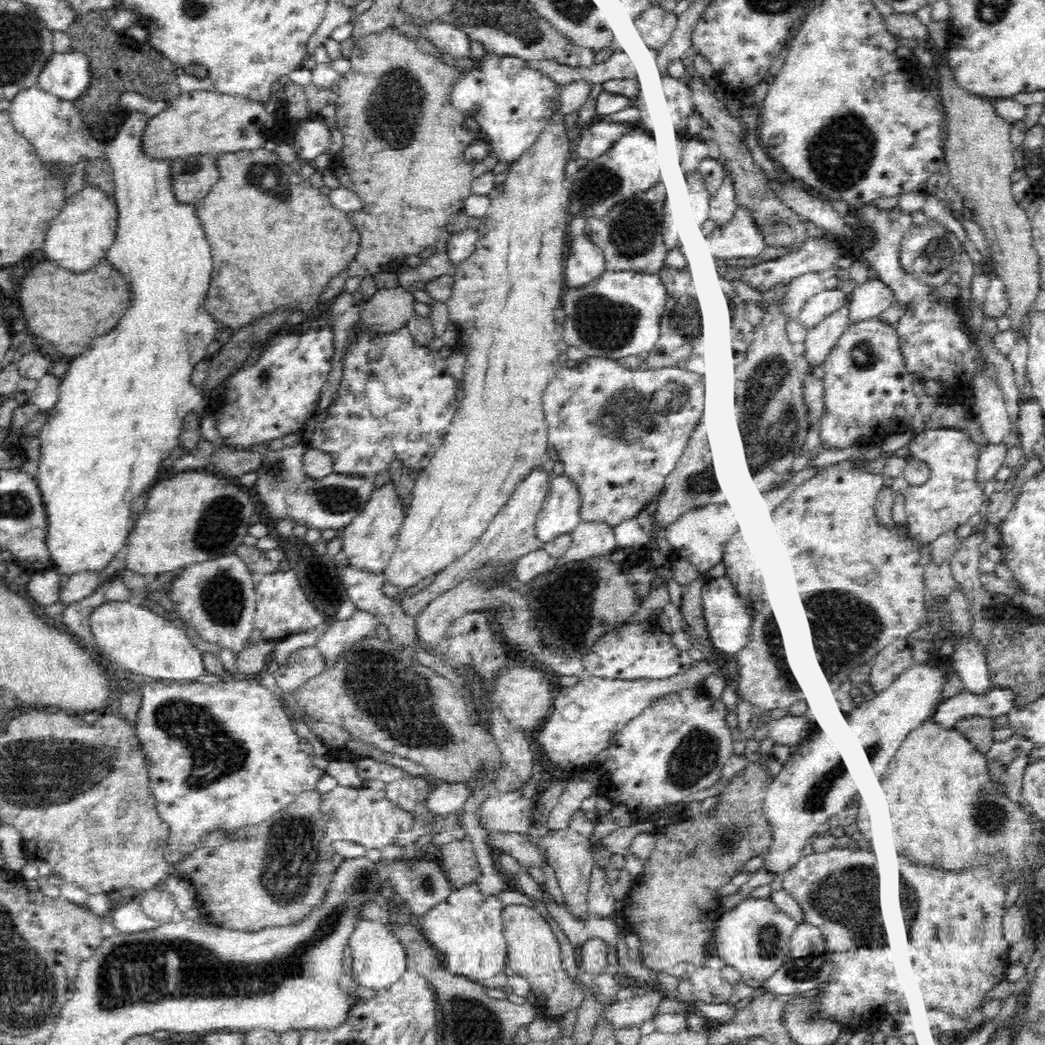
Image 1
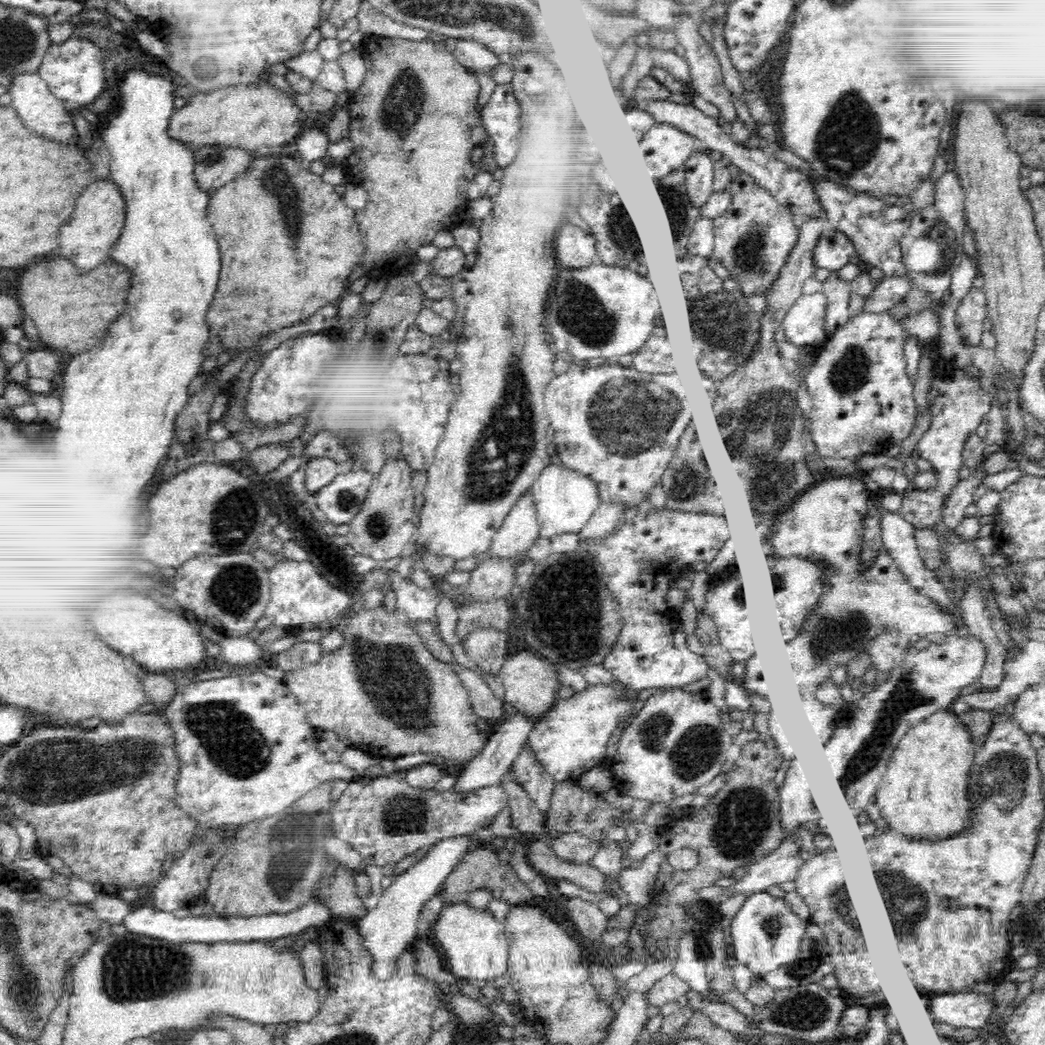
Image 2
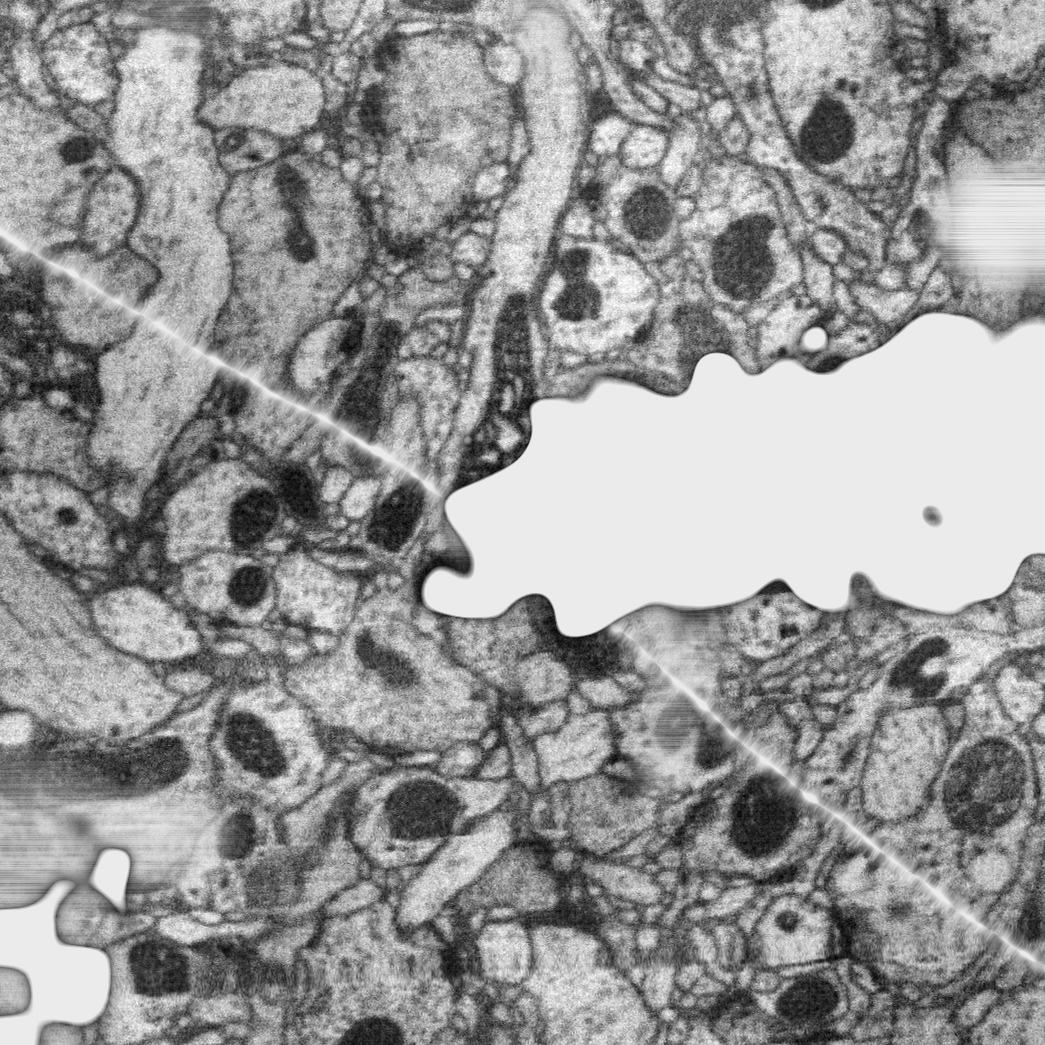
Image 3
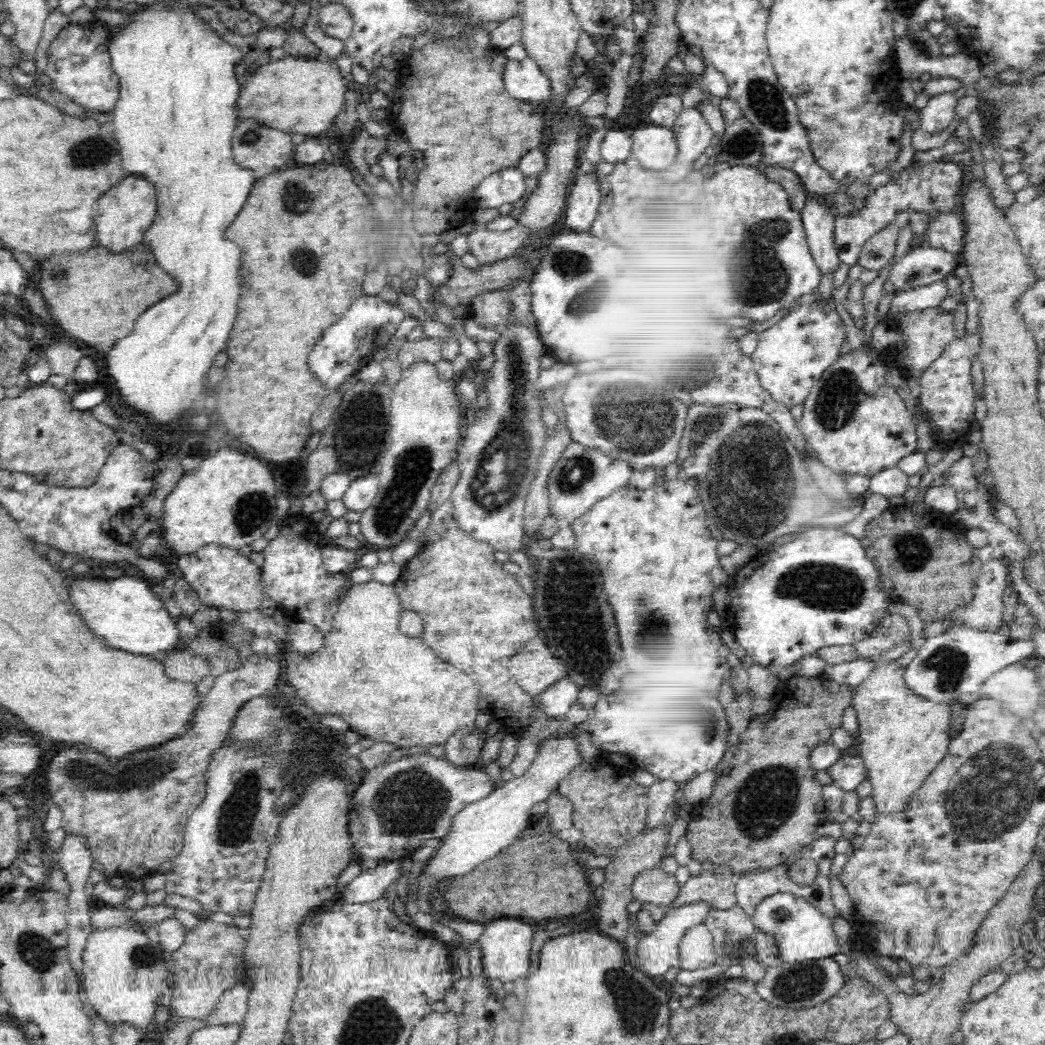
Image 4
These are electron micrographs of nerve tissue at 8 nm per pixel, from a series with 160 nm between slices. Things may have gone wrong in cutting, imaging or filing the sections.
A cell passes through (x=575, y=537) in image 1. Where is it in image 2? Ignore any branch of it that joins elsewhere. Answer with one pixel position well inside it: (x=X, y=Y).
(x=606, y=520)

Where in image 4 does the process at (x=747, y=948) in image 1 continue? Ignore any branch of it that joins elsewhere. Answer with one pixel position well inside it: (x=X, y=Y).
(x=801, y=932)

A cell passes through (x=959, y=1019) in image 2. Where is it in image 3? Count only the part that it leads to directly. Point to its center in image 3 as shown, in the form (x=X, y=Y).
(x=973, y=1011)

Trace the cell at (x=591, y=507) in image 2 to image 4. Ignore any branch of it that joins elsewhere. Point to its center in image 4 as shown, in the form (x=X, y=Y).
(x=584, y=475)

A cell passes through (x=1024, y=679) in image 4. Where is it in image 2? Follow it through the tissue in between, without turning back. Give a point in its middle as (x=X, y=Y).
(x=1042, y=709)

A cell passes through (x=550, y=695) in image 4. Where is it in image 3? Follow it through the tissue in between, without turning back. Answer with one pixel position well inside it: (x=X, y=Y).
(x=550, y=717)

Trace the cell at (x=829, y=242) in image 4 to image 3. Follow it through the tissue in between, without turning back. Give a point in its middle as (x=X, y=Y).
(x=819, y=276)

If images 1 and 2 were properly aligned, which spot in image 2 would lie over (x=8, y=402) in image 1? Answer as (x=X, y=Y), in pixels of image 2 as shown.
(x=10, y=402)

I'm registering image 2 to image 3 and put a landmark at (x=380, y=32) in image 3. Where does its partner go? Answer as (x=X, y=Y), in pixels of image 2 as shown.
(x=372, y=41)

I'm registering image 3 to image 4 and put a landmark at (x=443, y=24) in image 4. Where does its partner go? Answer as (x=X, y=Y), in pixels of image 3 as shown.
(x=438, y=20)

